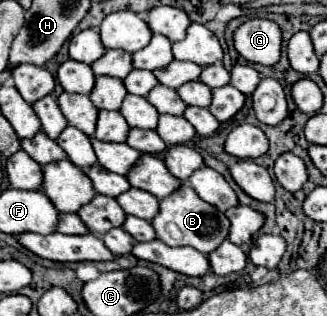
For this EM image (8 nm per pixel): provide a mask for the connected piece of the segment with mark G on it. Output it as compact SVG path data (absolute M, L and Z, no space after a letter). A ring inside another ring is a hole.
M253 18L233 32L235 50L249 62L273 66L281 56L281 30L275 22Z

